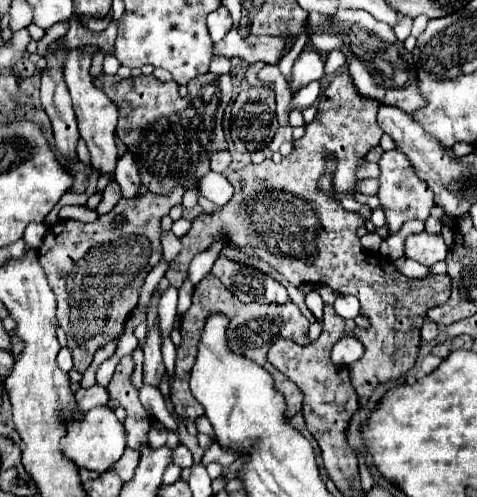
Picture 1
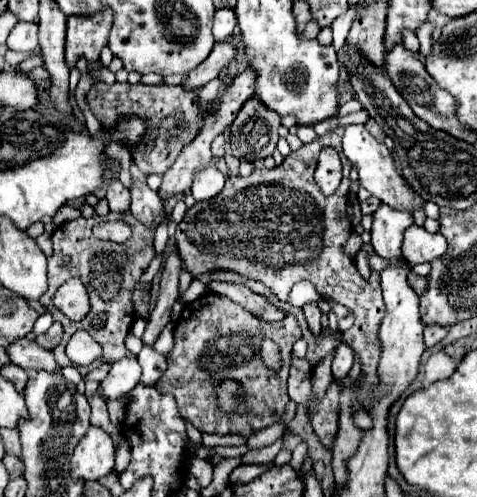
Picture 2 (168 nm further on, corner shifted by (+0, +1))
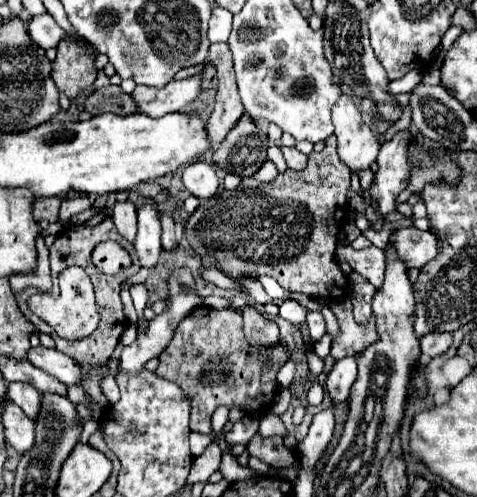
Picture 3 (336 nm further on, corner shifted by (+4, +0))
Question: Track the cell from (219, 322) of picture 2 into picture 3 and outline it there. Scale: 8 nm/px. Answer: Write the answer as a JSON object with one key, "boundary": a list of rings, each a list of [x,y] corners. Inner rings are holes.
{"boundary":[[[197,307],[175,329],[171,343],[159,355],[157,375],[177,383],[191,401],[191,429],[197,433],[213,435],[211,415],[217,407],[243,407],[251,417],[261,419],[267,415],[277,399],[279,383],[277,371],[291,359],[291,351],[285,343],[271,347],[251,347],[243,337],[243,319],[239,311]],[[261,357],[271,359],[269,371],[263,371]]]}

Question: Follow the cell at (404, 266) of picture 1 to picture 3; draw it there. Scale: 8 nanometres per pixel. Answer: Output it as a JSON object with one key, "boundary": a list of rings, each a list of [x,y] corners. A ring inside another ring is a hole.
{"boundary":[[[339,245],[337,247],[337,259],[341,261],[343,257],[349,261],[353,271],[357,271],[367,281],[371,281],[377,291],[380,289],[385,274],[385,254],[380,249],[371,245],[367,249],[357,251],[351,245],[345,245],[345,247]]]}

